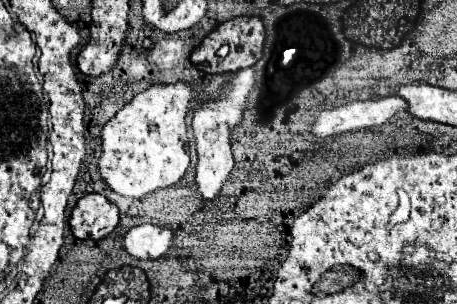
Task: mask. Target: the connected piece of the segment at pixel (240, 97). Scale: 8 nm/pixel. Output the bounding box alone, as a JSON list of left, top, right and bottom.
[192,68,254,200]

